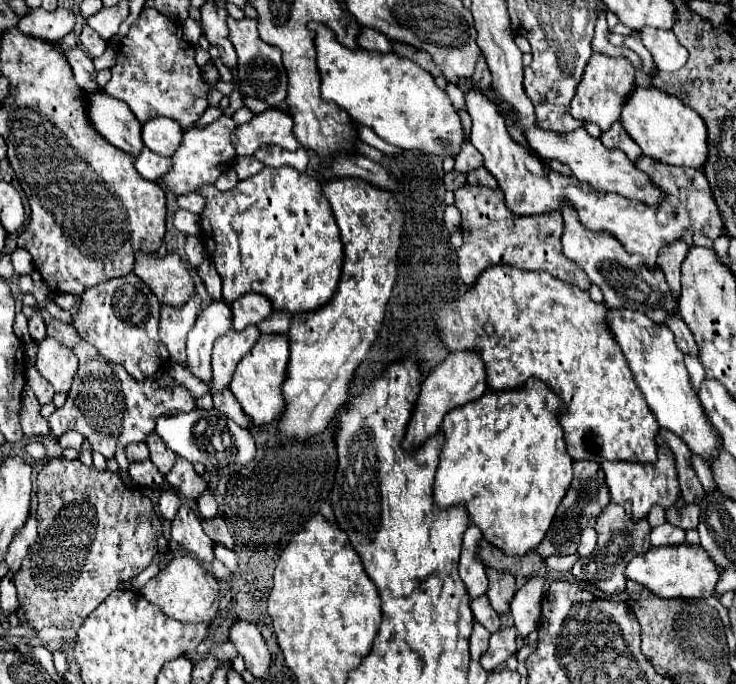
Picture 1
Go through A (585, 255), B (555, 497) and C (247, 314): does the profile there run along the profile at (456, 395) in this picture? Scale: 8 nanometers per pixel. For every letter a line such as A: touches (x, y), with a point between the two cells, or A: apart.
A: apart
B: touches (460, 406)
C: apart

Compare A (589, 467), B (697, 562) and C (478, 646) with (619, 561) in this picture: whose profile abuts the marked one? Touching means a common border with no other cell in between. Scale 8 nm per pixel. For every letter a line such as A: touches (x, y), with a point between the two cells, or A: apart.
A: touches (600, 514)
B: touches (631, 559)
C: apart

